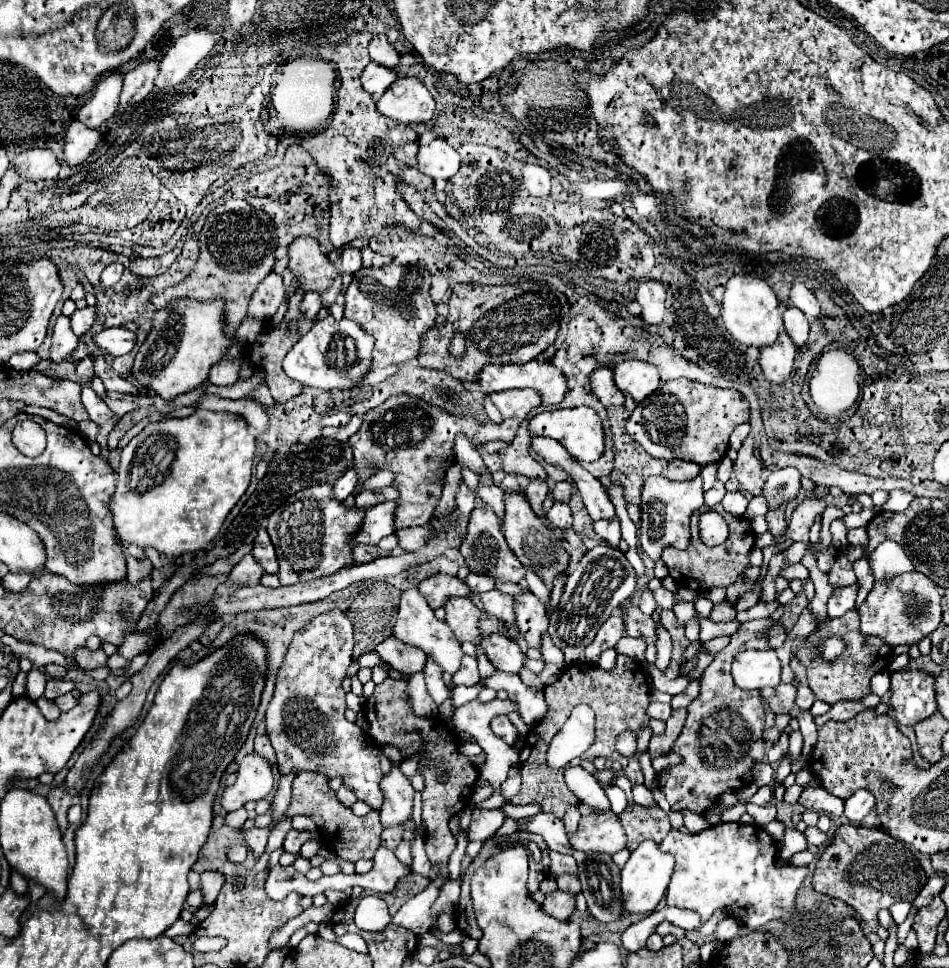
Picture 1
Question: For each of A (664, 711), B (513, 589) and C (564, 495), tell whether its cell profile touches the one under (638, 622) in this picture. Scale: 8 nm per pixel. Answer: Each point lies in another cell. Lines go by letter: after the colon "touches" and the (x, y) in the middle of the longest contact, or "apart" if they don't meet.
A: apart
B: apart
C: apart

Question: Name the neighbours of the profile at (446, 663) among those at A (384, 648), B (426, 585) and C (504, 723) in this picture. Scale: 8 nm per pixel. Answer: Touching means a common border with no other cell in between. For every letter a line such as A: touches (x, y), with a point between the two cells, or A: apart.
A: touches (410, 645)
B: touches (424, 598)
C: apart

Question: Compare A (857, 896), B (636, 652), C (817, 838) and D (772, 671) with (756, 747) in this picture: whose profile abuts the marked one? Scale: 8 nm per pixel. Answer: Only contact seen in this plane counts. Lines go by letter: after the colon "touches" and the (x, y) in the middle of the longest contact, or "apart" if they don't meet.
A: apart
B: apart
C: apart
D: touches (736, 655)

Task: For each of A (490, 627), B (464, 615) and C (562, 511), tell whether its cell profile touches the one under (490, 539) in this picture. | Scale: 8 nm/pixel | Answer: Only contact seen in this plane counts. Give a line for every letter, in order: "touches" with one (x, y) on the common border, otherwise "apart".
A: apart
B: apart
C: apart

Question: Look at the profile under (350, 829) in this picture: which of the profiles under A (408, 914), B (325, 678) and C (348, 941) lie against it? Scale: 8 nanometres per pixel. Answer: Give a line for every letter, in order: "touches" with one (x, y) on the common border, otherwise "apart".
A: apart
B: touches (314, 771)
C: apart

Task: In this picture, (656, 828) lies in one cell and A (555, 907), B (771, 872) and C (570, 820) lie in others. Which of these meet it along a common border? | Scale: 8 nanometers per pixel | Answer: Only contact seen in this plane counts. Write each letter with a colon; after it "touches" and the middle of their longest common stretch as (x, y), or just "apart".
A: apart
B: touches (666, 835)
C: apart

